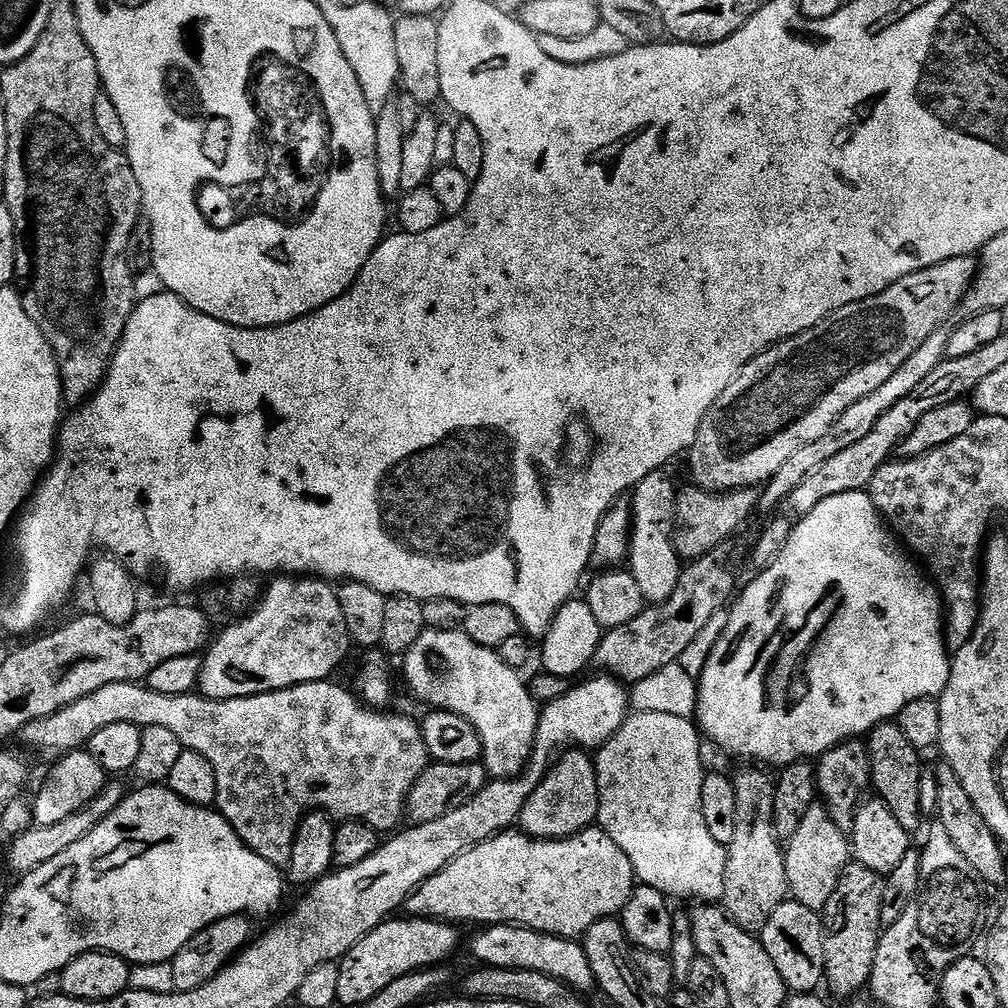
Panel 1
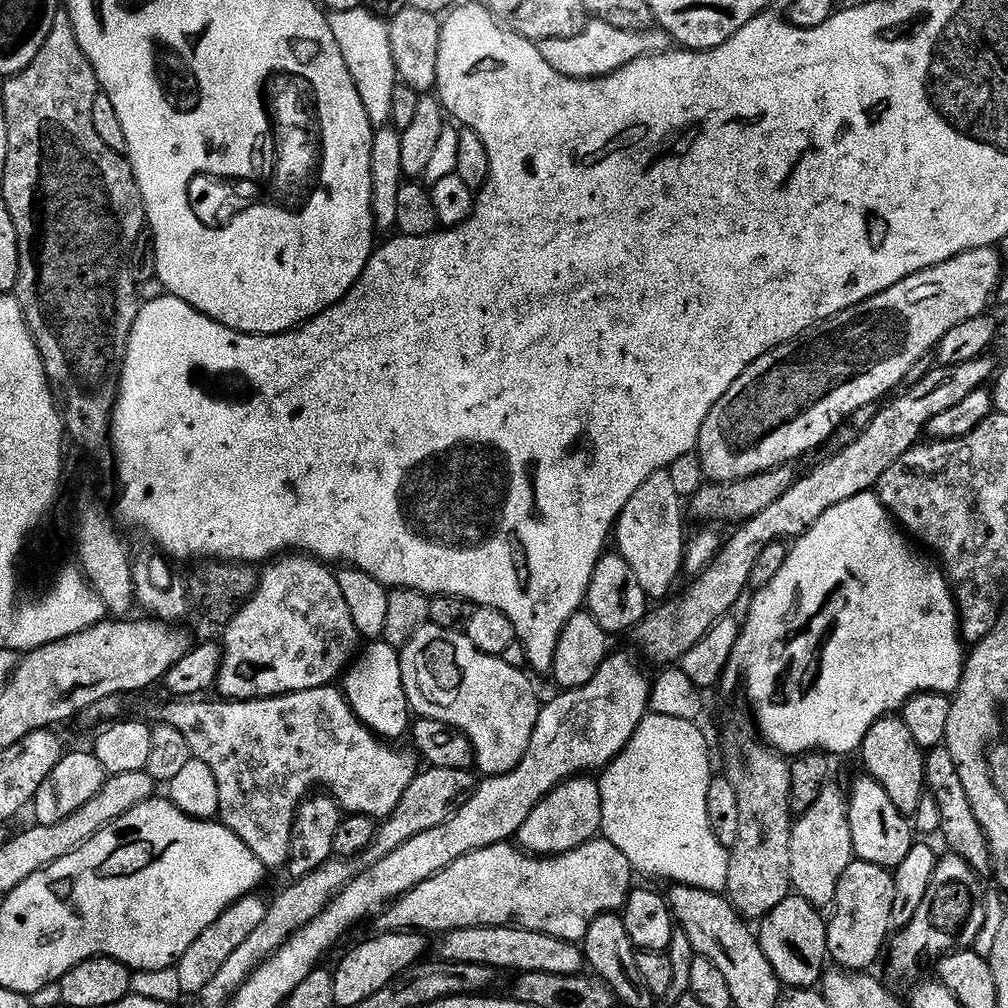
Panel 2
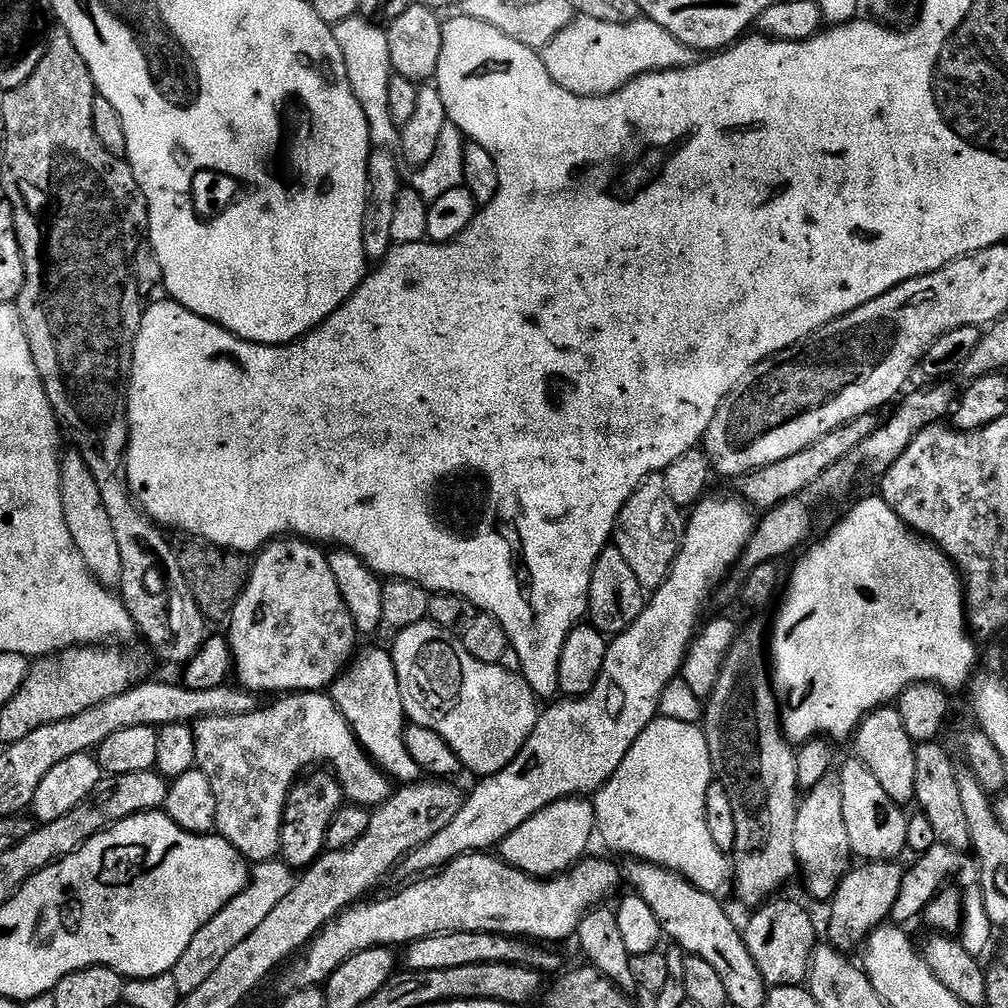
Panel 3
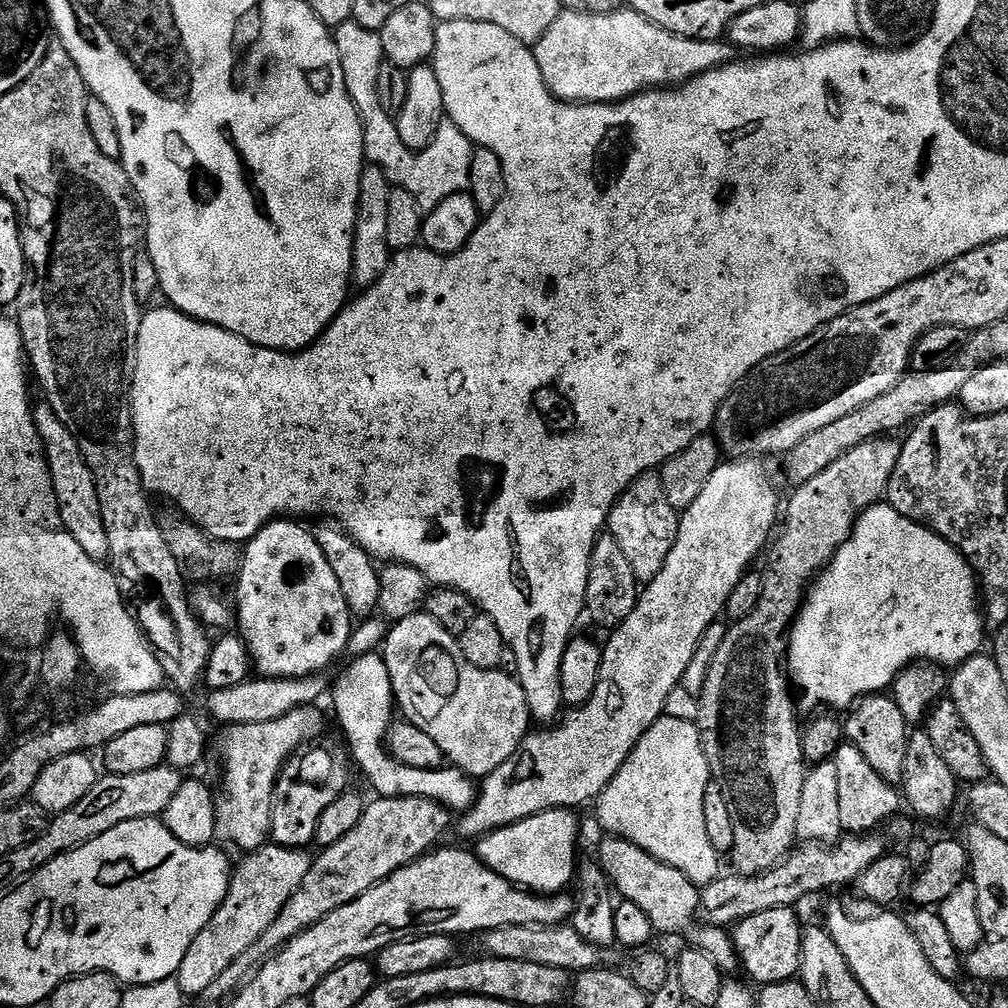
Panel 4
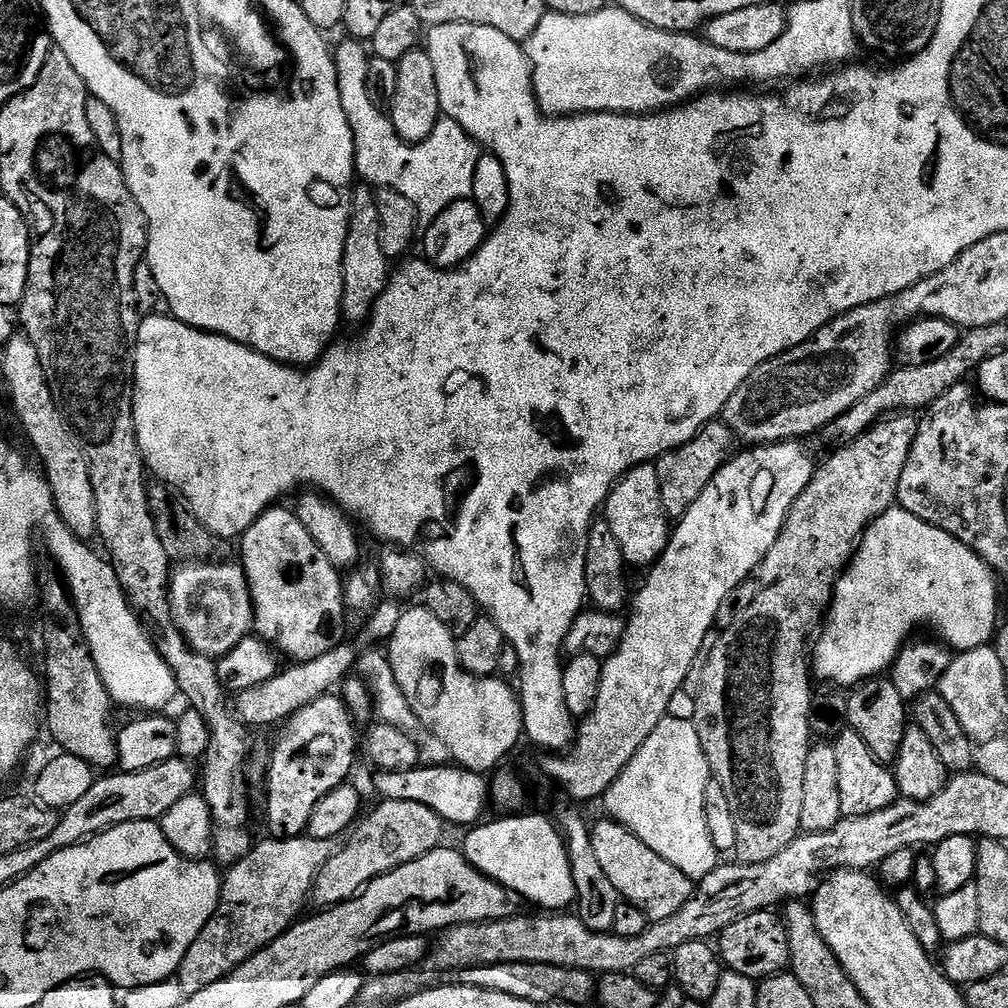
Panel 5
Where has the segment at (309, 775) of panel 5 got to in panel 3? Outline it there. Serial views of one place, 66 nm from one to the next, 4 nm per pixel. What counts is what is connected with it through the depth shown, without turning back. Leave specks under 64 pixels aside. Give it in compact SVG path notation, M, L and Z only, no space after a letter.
M316 770L311 774L301 775L288 791L280 831L279 859L293 870L309 868L313 862L319 860L326 851L326 830L330 830L334 814L344 803L344 792L340 789L340 782L331 771Z

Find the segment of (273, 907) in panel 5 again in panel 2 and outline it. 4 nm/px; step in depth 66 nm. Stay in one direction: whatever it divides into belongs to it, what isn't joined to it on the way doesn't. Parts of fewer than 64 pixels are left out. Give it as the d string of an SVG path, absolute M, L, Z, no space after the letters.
M249 894L231 904L218 918L218 922L210 922L210 926L206 926L206 930L202 930L202 934L194 938L190 950L186 950L186 954L182 954L176 961L174 967L178 970L178 982L185 994L199 994L206 982L210 982L210 978L218 974L218 969L224 965L226 958L230 958L230 954L234 954L234 950L238 950L238 946L246 942L248 935L254 934L254 930L262 923L262 918L266 918L268 909L268 904L258 897L259 895Z

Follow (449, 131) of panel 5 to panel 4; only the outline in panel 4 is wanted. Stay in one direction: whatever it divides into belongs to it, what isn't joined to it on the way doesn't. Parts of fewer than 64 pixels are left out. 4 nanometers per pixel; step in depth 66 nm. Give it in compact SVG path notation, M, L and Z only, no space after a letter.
M353 19L347 20L334 30L338 58L342 62L342 74L346 78L346 90L360 112L360 121L364 127L364 154L369 165L382 169L388 183L406 190L418 202L421 212L427 214L438 206L438 202L446 202L452 194L468 191L470 182L470 162L474 145L458 125L445 122L440 125L438 134L429 148L421 152L411 152L402 142L396 129L393 117L378 106L378 98L374 91L374 82L378 78L378 70L385 64L384 51L379 35L370 29L364 29Z

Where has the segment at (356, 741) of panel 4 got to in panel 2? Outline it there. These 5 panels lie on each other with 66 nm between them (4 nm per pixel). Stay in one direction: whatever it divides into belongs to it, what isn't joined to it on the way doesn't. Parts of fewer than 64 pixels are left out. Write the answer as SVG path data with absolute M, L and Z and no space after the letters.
M383 640L371 641L364 647L345 671L342 691L352 712L373 735L394 742L407 735L412 722L412 711L402 686L399 649Z

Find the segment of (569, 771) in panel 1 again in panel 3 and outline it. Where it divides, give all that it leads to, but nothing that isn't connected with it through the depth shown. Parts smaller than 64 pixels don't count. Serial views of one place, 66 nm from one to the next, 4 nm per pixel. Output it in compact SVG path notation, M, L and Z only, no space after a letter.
M588 798L559 800L534 814L498 846L500 859L531 876L551 878L568 871L585 855L596 832L596 806Z

